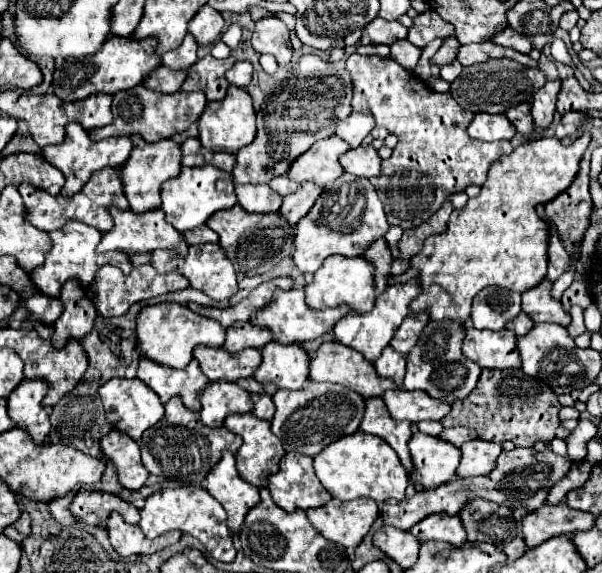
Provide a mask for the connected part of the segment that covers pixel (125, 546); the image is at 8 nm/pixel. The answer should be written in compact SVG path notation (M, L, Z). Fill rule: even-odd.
M112 513L110 519L110 543L116 549L118 555L128 557L128 555L152 555L164 547L174 545L182 533L170 531L164 533L158 539L148 539L138 525L126 523L118 513Z

